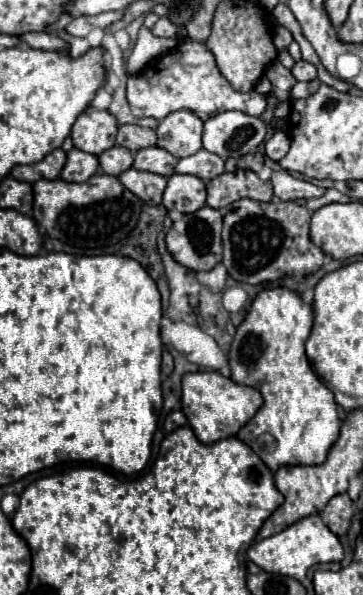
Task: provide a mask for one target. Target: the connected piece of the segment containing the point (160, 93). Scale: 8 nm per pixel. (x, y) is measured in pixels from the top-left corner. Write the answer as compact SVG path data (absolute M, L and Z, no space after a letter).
M184 39L172 53L148 63L138 75L128 77L128 103L132 107L138 107L146 117L154 117L158 121L178 109L190 109L202 121L206 121L210 115L224 111L242 111L258 117L266 107L266 95L260 95L256 91L234 91L218 71L214 55L204 47L204 43Z

